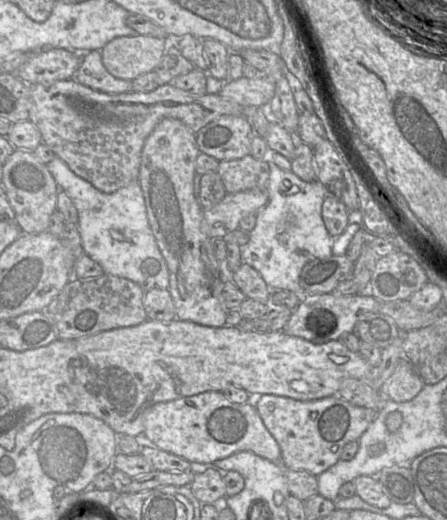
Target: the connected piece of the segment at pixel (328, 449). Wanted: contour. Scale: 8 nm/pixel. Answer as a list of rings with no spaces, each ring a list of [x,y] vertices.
[[[263,394],[250,401],[253,401],[264,425],[280,446],[282,466],[293,471],[307,471],[317,477],[341,459],[344,446],[358,441],[379,412],[355,406],[338,395],[300,401]]]

